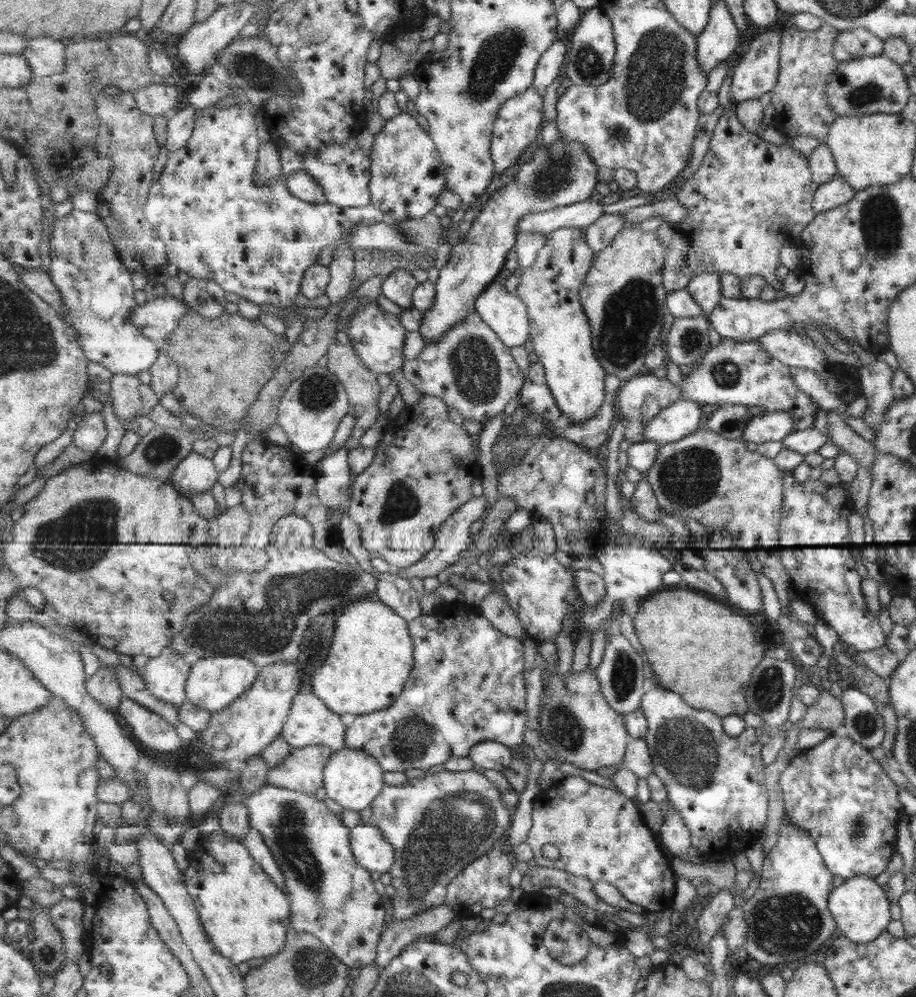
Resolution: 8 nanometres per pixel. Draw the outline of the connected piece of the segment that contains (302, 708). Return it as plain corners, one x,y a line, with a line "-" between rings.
315,693
297,695
280,734
293,748
325,745
334,752
345,749
347,726

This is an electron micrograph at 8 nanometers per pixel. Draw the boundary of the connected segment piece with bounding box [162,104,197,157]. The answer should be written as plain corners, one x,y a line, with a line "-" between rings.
189,104
186,108
176,110
170,115
167,142
162,145
167,157
183,148
193,134
196,123
196,106

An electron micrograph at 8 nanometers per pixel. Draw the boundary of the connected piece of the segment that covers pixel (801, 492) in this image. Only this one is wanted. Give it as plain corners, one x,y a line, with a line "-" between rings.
780,470
782,474
782,508
775,548
800,546
850,546
847,516
852,510
849,493
840,483
827,484
819,479
797,482
792,471

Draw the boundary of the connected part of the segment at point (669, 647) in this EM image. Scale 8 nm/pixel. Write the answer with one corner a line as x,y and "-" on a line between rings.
689,589
668,591
659,590
638,603
638,612
633,619
635,633
647,656
659,684
677,692
695,709
716,713
717,716
737,715
748,712
744,692
751,678
753,668
762,660
763,650
753,640
751,626
745,618
733,614
727,606
711,602
703,595
697,596

